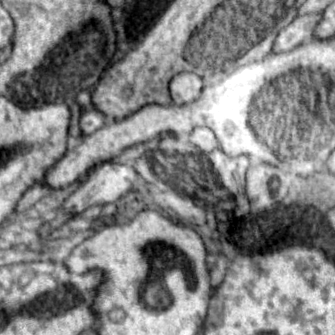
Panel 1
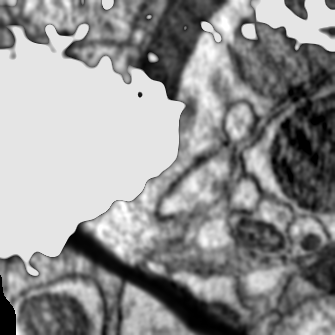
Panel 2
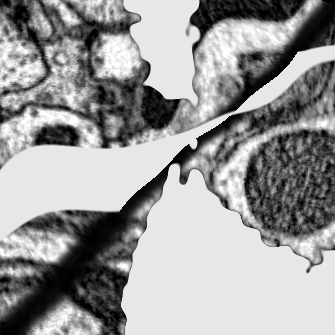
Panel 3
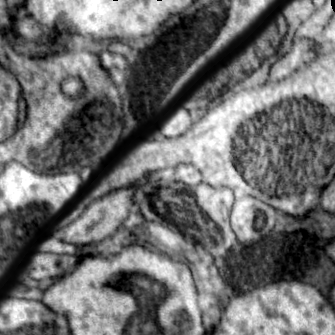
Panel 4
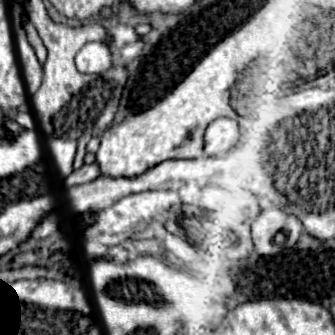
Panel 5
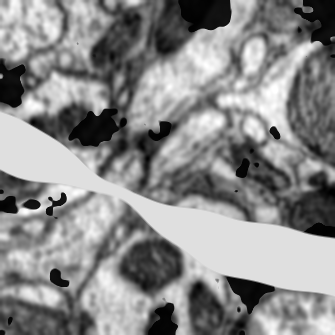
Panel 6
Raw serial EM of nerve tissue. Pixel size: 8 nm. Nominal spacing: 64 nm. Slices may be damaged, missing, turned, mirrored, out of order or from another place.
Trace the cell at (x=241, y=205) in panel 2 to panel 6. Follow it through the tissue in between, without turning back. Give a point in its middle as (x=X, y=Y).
(x=254, y=129)

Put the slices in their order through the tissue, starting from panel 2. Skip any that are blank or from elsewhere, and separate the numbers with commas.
2, 3, 6, 5, 4, 1

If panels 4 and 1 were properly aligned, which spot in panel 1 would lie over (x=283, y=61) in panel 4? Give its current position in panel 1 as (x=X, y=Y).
(x=298, y=28)

